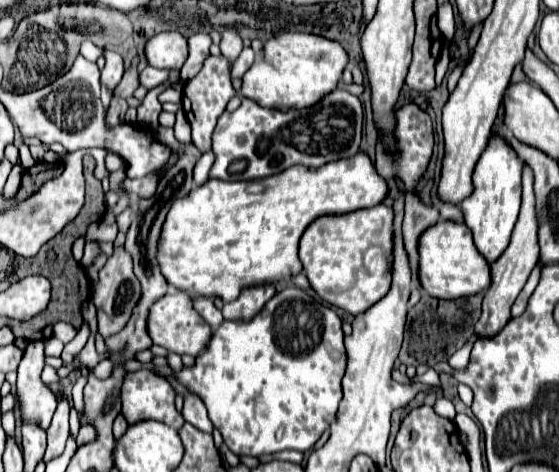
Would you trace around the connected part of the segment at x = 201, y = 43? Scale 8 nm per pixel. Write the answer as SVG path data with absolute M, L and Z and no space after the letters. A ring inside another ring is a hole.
M198 32L188 38L188 58L180 70L180 76L184 82L188 78L192 78L192 74L196 74L196 70L200 70L200 62L204 62L204 58L210 52L210 44L212 44L212 40L206 32Z

